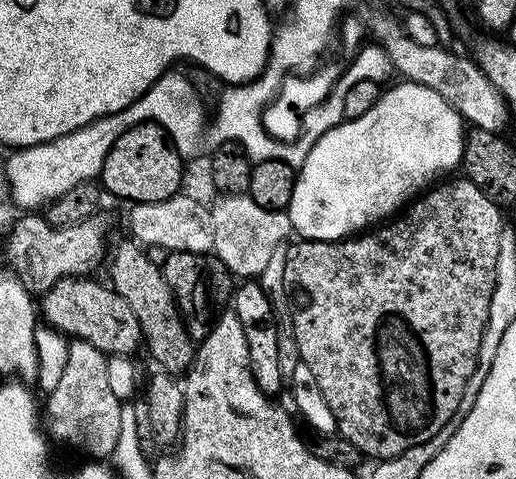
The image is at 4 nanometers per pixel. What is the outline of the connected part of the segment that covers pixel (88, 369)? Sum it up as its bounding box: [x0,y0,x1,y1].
[46,339,124,462]

